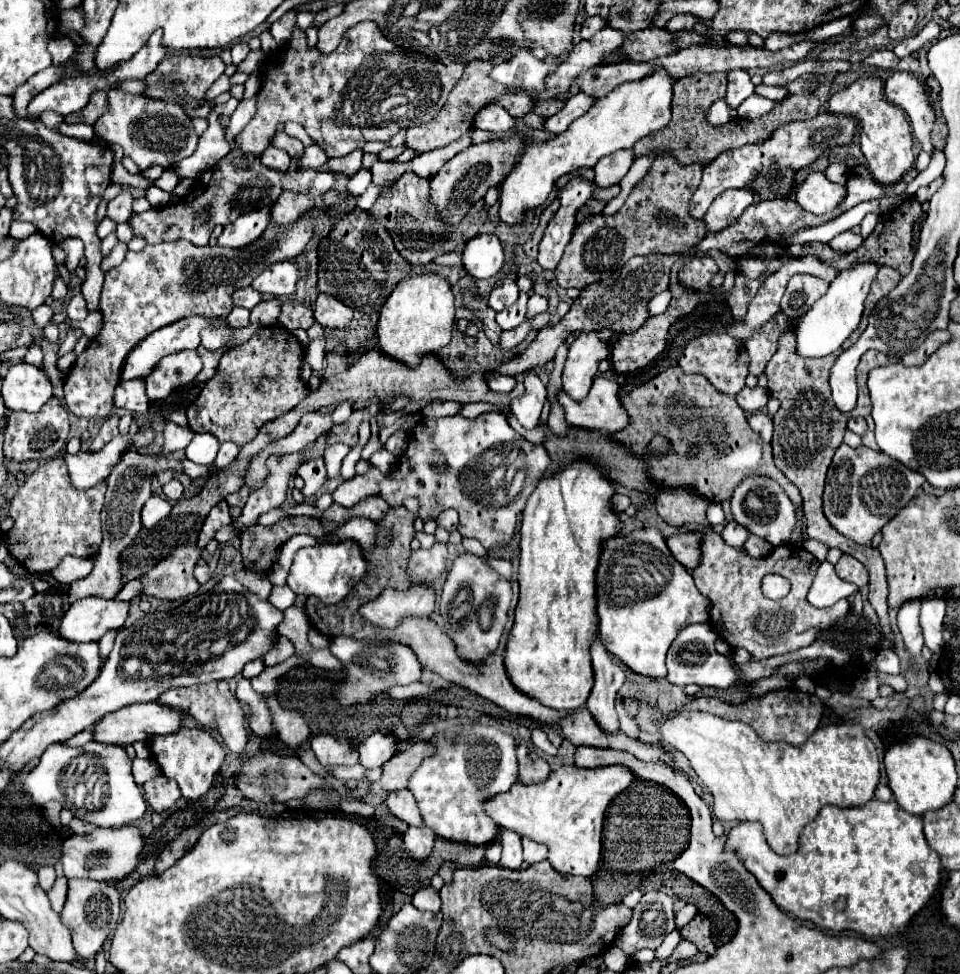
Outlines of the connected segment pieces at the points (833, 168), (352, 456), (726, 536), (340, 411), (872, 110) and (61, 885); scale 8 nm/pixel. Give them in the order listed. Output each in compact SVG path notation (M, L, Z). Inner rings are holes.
M830 164L826 170L826 178L836 184L844 184L848 180L848 168L844 164Z
M354 446L354 448L350 450L350 454L344 458L344 462L342 462L342 476L344 476L344 480L350 480L350 478L356 476L354 466L356 466L356 462L360 460L360 452L362 452L362 448L360 448L360 446Z
M732 520L724 526L724 532L722 532L720 536L722 536L722 540L724 540L726 544L730 544L730 546L734 546L734 548L742 548L744 542L746 542L746 538L748 538L746 530L742 530L742 526L736 526Z
M349 402L341 403L337 406L332 414L332 419L335 425L340 425L348 420L353 410Z
M860 78L852 82L846 90L836 92L830 98L830 112L834 114L850 114L860 122L860 148L868 160L868 168L876 182L894 184L898 182L910 168L914 168L912 154L912 130L906 118L906 112L900 106L884 100L882 82L878 78Z
M56 878L56 884L54 884L54 888L48 892L48 898L50 898L50 902L54 904L54 910L56 910L56 912L62 912L64 902L66 902L66 878Z

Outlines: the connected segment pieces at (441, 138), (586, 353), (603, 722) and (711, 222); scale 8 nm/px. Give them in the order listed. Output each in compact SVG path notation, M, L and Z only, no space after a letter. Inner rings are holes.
M472 60L466 64L464 76L460 78L460 82L454 86L454 90L448 96L448 102L444 104L444 108L426 124L414 126L414 128L406 128L406 148L414 150L416 154L424 154L430 152L434 148L442 148L448 146L450 142L458 140L464 132L470 130L470 124L474 122L474 116L490 102L496 102L498 96L502 94L514 94L514 90L510 90L508 86L496 82L490 78L490 70L492 70L492 62L484 62L484 60Z
M582 332L570 346L568 360L562 374L562 388L574 398L586 398L598 364L610 354L610 340L600 340L598 332Z
M600 636L592 640L590 656L594 668L594 688L586 700L586 708L592 712L592 718L604 732L614 734L618 732L618 714L614 710L614 698L624 684L624 670L618 664L612 664L612 658L606 652Z
M740 188L740 190L726 190L722 192L712 206L708 208L706 216L704 216L704 226L706 232L720 232L726 226L730 226L734 222L734 216L740 216L746 206L756 202L756 194L752 194L752 190L748 188Z

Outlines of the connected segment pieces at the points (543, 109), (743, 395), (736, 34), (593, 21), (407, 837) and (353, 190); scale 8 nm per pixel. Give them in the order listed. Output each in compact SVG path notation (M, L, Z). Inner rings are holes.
M550 98L545 101L535 102L533 112L546 116L547 118L559 112L566 104L567 100Z
M744 386L738 394L736 394L736 402L742 410L746 412L758 412L758 410L764 410L766 408L766 402L768 402L768 390L756 386L756 388L748 388Z
M732 30L724 38L726 38L726 42L730 46L746 46L748 44L748 34L746 32L740 32L740 30Z
M594 16L586 18L586 22L582 24L582 30L580 30L582 40L588 40L588 38L590 38L592 34L596 34L602 26L606 26L606 22L602 22L602 18L594 18Z
M420 826L420 828L408 828L404 832L404 844L406 848L412 852L414 858L426 858L426 854L430 854L432 846L434 846L434 832L426 826Z
M358 170L352 178L350 178L350 182L348 182L348 190L346 190L346 194L350 194L350 196L360 196L360 194L364 194L364 190L368 188L368 184L370 184L370 180L372 180L372 174L368 172L368 170Z

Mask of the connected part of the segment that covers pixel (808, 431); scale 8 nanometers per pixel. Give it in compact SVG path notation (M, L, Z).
M894 270L894 274L877 274L871 285L871 289L864 305L864 314L860 321L859 328L854 331L845 345L842 345L836 352L822 358L798 358L794 354L794 334L786 332L778 340L778 352L772 356L772 360L766 366L766 376L768 376L768 390L774 398L780 400L780 410L774 414L774 436L772 436L772 448L774 448L774 460L778 470L800 490L802 502L804 502L804 516L808 520L808 538L814 538L818 542L824 542L830 548L840 548L844 554L854 556L860 560L866 570L870 572L870 604L878 614L880 620L880 632L882 638L888 640L890 644L894 642L894 634L888 622L888 586L886 586L886 574L884 574L884 562L882 556L876 548L872 546L858 546L856 542L850 542L850 538L838 534L824 518L822 514L822 490L824 490L824 480L828 466L832 462L832 456L836 448L842 444L842 436L846 432L846 422L848 414L838 412L836 406L826 404L826 392L822 392L828 383L830 370L840 353L851 347L857 337L865 330L868 324L868 316L876 304L888 295L900 282L900 272Z

